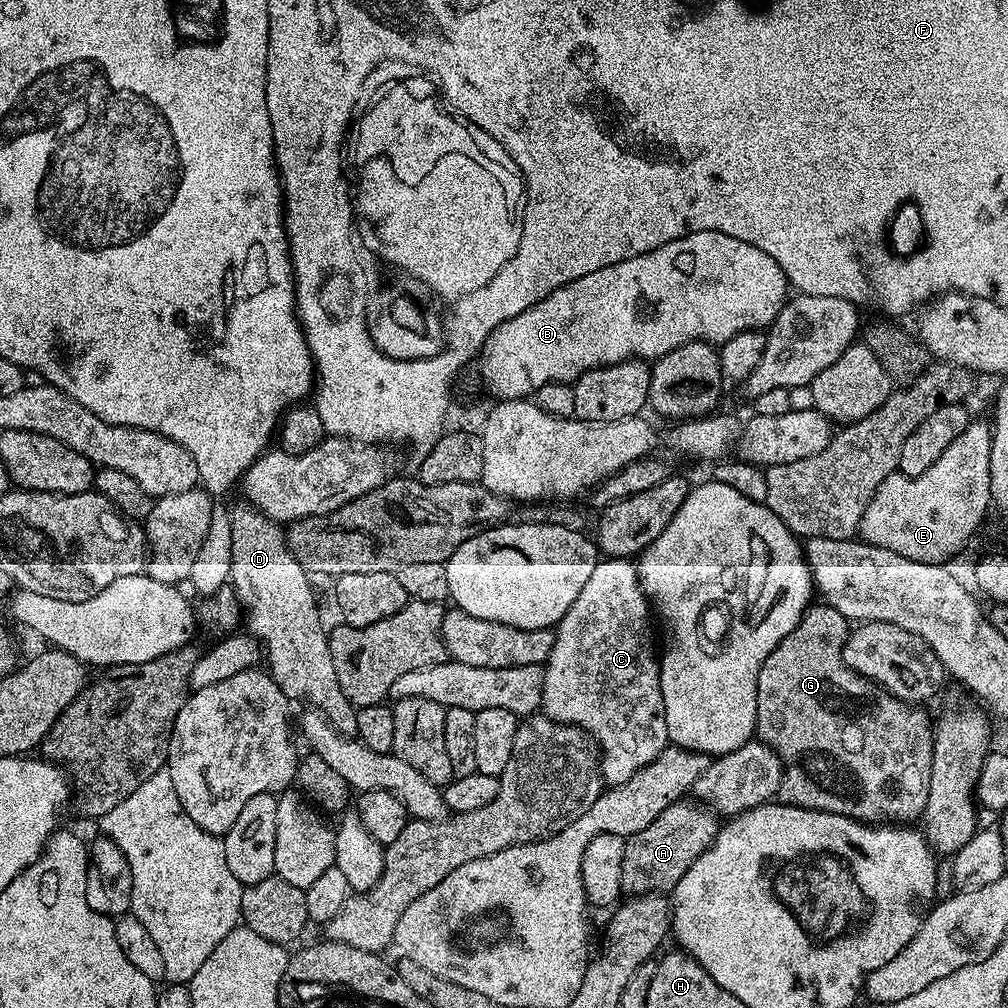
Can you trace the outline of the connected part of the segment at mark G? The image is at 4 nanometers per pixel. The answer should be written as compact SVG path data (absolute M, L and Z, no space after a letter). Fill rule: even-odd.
M816 602L804 613L803 618L778 642L776 649L769 654L766 662L762 662L762 670L758 670L758 690L756 691L756 730L755 735L769 744L780 756L784 764L784 777L780 779L779 799L785 804L793 804L795 808L813 808L819 812L842 814L851 820L861 820L864 824L873 826L904 826L909 822L916 822L924 815L928 787L930 786L930 770L932 769L932 741L934 739L933 721L928 721L928 716L920 706L906 704L902 700L884 698L877 708L864 708L857 716L844 716L844 642L846 639L846 621L838 610L828 604Z

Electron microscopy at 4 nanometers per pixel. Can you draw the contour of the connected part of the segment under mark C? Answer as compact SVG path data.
M628 558L601 559L594 566L594 574L590 574L586 586L582 586L582 594L574 598L574 606L570 606L555 625L554 646L547 664L543 665L544 685L540 699L543 715L557 724L581 728L592 737L600 757L600 774L608 786L625 784L634 778L670 744L662 706L658 640L652 637L652 620L650 601L640 585L637 565Z

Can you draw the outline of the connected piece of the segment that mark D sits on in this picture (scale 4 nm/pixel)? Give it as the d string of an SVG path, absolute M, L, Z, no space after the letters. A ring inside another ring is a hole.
M247 502L233 507L231 515L233 562L230 582L236 599L247 613L247 631L266 653L272 679L282 689L297 688L308 699L307 703L320 709L339 732L355 733L357 708L346 694L342 694L342 686L338 686L334 658L330 658L328 632L320 621L320 608L308 585L309 573L292 557L285 529Z

